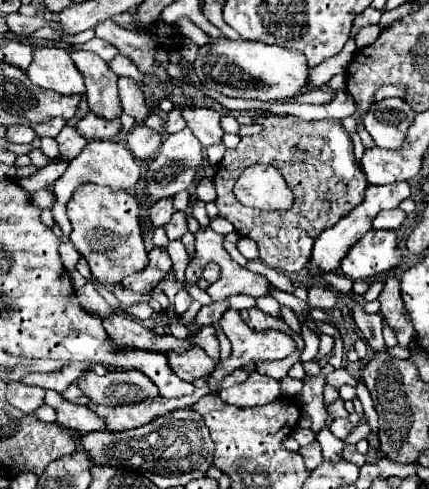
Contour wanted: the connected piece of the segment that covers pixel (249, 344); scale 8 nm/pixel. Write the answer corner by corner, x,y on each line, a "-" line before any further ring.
228,309
228,313
222,315
220,319
220,329
226,333
226,337
230,339
232,343
232,355
226,359
226,361
220,361
212,373
212,377
208,379
208,385
210,387
218,387
222,383
222,379
236,371
236,369
242,369
250,363
258,363
258,361
276,361
276,359
284,359
288,357
290,353
294,353
294,341
284,335
284,333
278,333
278,331
252,331
240,317
240,311
238,309

